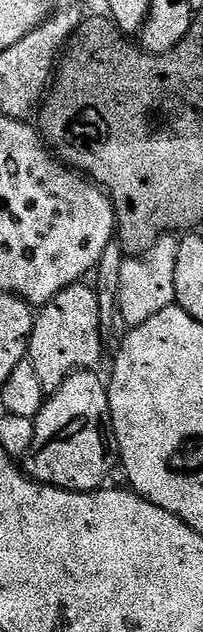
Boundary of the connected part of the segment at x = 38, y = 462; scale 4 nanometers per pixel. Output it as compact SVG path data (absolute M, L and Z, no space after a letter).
M79 370L55 394L47 397L46 403L34 419L34 439L32 448L24 459L25 473L36 482L54 486L57 490L89 492L97 490L116 466L116 454L112 449L112 427L110 424L110 391L107 383L97 378L97 373Z

